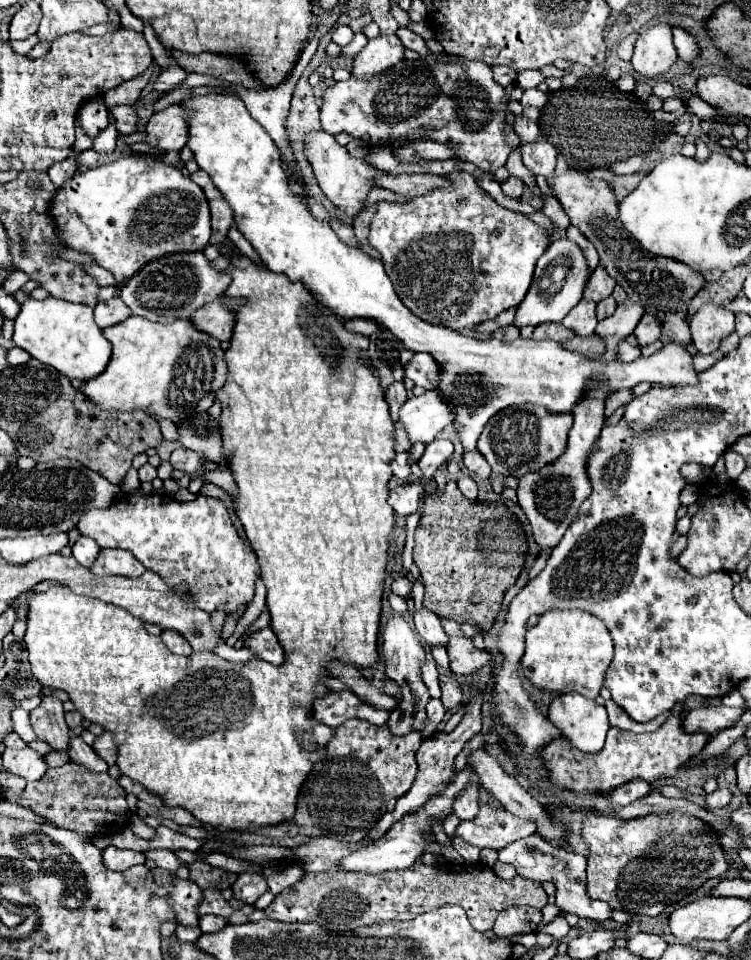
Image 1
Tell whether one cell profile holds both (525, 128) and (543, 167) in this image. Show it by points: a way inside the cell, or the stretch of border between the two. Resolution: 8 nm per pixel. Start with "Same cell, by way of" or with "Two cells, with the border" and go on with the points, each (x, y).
Two cells, with the border (521, 144), (535, 142), (541, 135)

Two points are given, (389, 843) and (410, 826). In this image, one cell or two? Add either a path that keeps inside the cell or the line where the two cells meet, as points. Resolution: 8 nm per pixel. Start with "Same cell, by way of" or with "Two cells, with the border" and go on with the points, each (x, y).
Same cell, by way of (395, 843)

